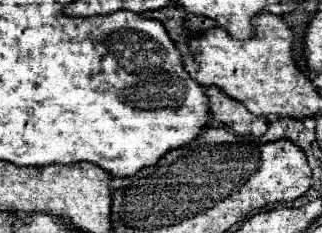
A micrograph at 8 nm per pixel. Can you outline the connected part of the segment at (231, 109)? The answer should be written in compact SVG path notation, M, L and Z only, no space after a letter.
M208 86L206 94L210 98L210 112L212 112L214 120L228 124L238 134L262 136L266 132L266 128L268 128L266 116L250 114L250 110L246 110L246 106L232 100L230 96L226 96L216 86Z

